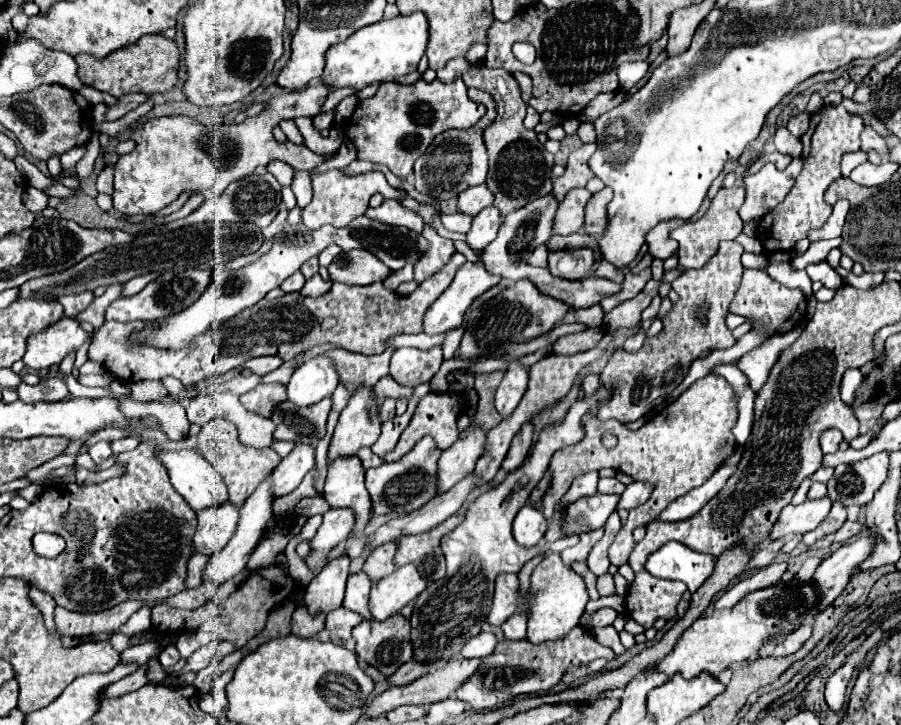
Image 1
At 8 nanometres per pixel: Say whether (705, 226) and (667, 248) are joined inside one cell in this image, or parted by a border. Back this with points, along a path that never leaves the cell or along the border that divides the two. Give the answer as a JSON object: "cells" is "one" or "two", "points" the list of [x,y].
{"cells":"two","points":[[678,255],[678,242],[676,240],[670,239],[669,234],[671,233],[671,230],[680,228],[681,226],[684,226],[687,222]]}

